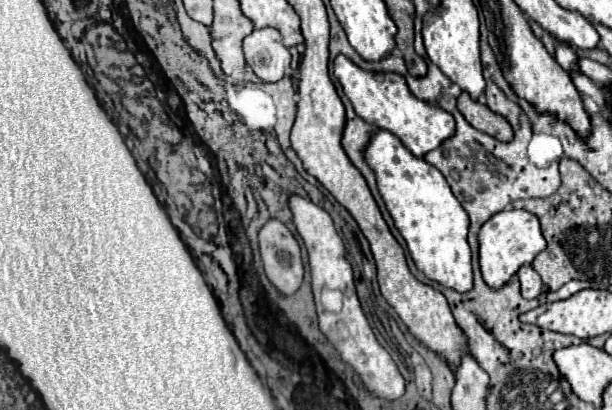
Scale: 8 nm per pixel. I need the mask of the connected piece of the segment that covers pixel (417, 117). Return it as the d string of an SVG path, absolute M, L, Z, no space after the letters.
M338 55L334 59L334 75L344 89L344 95L352 101L356 115L372 127L392 131L416 157L424 157L428 151L438 149L446 139L454 137L456 133L454 117L436 105L428 105L426 101L412 97L402 75L368 73L344 55Z

